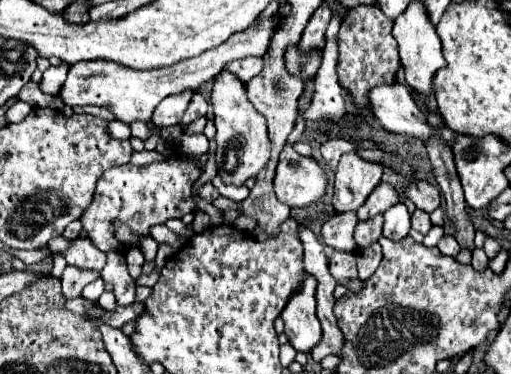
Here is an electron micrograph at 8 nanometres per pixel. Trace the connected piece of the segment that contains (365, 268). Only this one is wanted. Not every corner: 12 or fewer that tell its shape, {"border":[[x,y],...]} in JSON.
{"border":[[379,243],[357,251],[361,281],[375,273],[381,261]]}

